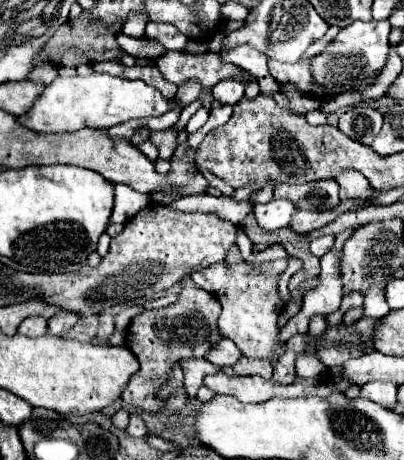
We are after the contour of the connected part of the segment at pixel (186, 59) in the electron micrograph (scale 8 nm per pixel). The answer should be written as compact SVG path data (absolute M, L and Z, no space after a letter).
M167 51L157 59L157 67L175 85L185 83L187 79L199 79L203 87L213 87L221 79L241 79L243 85L253 81L253 77L241 71L233 63L223 63L219 53L183 53Z

